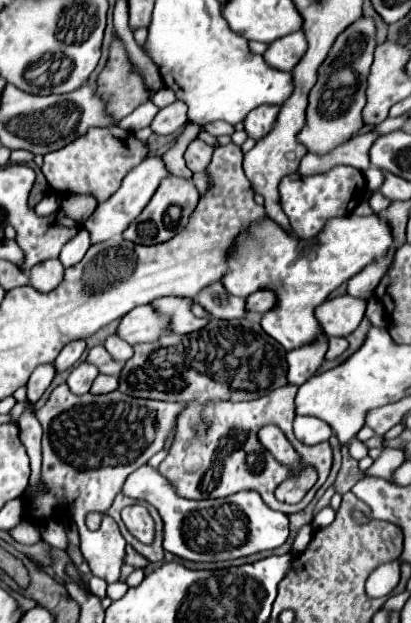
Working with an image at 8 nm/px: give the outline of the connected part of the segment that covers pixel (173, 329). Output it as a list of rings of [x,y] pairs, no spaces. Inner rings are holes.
[[[161,297],[151,301],[151,307],[159,313],[159,315],[167,315],[169,317],[169,325],[167,325],[167,333],[193,333],[199,331],[207,321],[205,319],[197,319],[191,313],[195,299],[187,299],[187,297]]]

